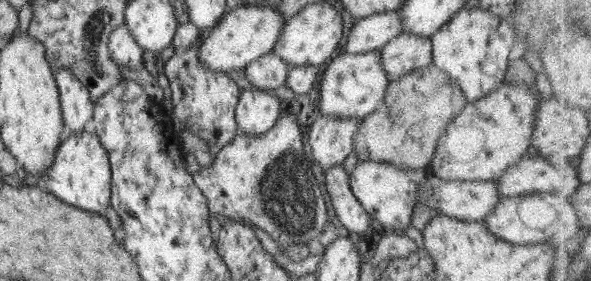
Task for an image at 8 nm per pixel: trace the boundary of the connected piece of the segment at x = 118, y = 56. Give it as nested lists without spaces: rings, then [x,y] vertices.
[[[121,24],[111,32],[108,40],[108,49],[111,59],[118,66],[139,71],[143,62],[144,50],[135,42],[129,28]]]

